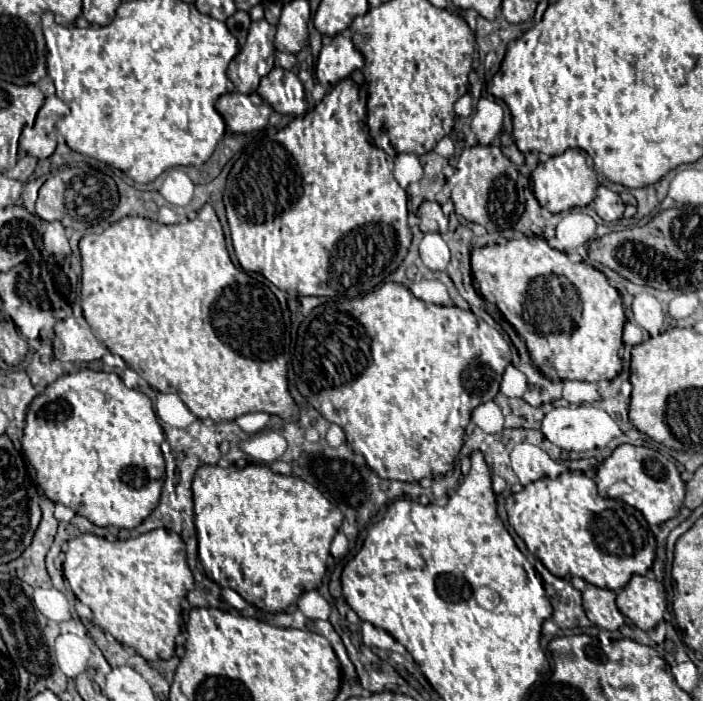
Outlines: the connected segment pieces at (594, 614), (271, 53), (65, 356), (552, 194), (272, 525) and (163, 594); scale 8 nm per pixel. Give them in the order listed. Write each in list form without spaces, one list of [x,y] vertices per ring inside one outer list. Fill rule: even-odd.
[[[587,585],[583,591],[583,607],[589,621],[595,623],[597,627],[615,631],[625,623],[625,617],[615,603],[615,591],[611,589]]]
[[[265,19],[251,23],[247,43],[227,69],[227,75],[235,83],[239,93],[253,93],[261,77],[274,68],[276,49],[273,39],[275,27],[269,25]]]
[[[67,317],[55,323],[53,355],[59,361],[95,361],[109,349],[93,335],[89,327],[77,323],[75,317]]]
[[[567,149],[561,155],[549,157],[545,163],[539,163],[533,177],[533,191],[541,207],[547,207],[551,213],[561,213],[573,207],[585,207],[595,199],[595,191],[599,187],[597,173],[593,169],[593,161],[581,149]]]
[[[249,463],[245,467],[231,465],[227,469],[221,469],[219,465],[201,465],[195,473],[195,479],[193,479],[193,501],[195,501],[195,527],[197,527],[197,541],[199,541],[199,561],[205,569],[205,575],[209,579],[213,579],[217,585],[237,591],[247,603],[251,603],[257,609],[267,611],[267,613],[285,611],[287,607],[297,603],[301,593],[305,593],[309,589],[319,589],[323,575],[327,571],[325,563],[327,563],[327,557],[329,557],[329,547],[331,547],[335,533],[339,531],[339,527],[343,523],[343,513],[337,507],[333,507],[313,485],[309,485],[303,479],[293,477],[293,475],[273,473],[269,469],[269,465],[265,465],[265,463]]]
[[[159,527],[125,541],[107,541],[91,533],[73,537],[67,543],[63,575],[75,597],[93,611],[93,625],[133,647],[147,661],[175,655],[175,637],[181,631],[181,601],[193,589],[185,543],[177,533]]]

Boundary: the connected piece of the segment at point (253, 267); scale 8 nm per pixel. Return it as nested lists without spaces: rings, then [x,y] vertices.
[[[347,77],[315,109],[295,117],[273,137],[251,139],[239,153],[229,171],[223,197],[235,255],[245,271],[261,273],[291,295],[361,297],[379,287],[405,259],[411,243],[405,187],[421,177],[423,167],[417,155],[397,155],[393,171],[393,159],[369,141],[363,91]]]

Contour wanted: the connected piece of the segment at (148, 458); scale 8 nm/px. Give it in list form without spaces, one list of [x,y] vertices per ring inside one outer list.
[[[83,369],[59,377],[31,401],[21,450],[35,467],[37,481],[51,501],[71,507],[93,525],[135,529],[159,505],[165,481],[165,459],[161,453],[163,439],[165,433],[153,411],[153,403],[145,393],[125,387],[117,373]]]

